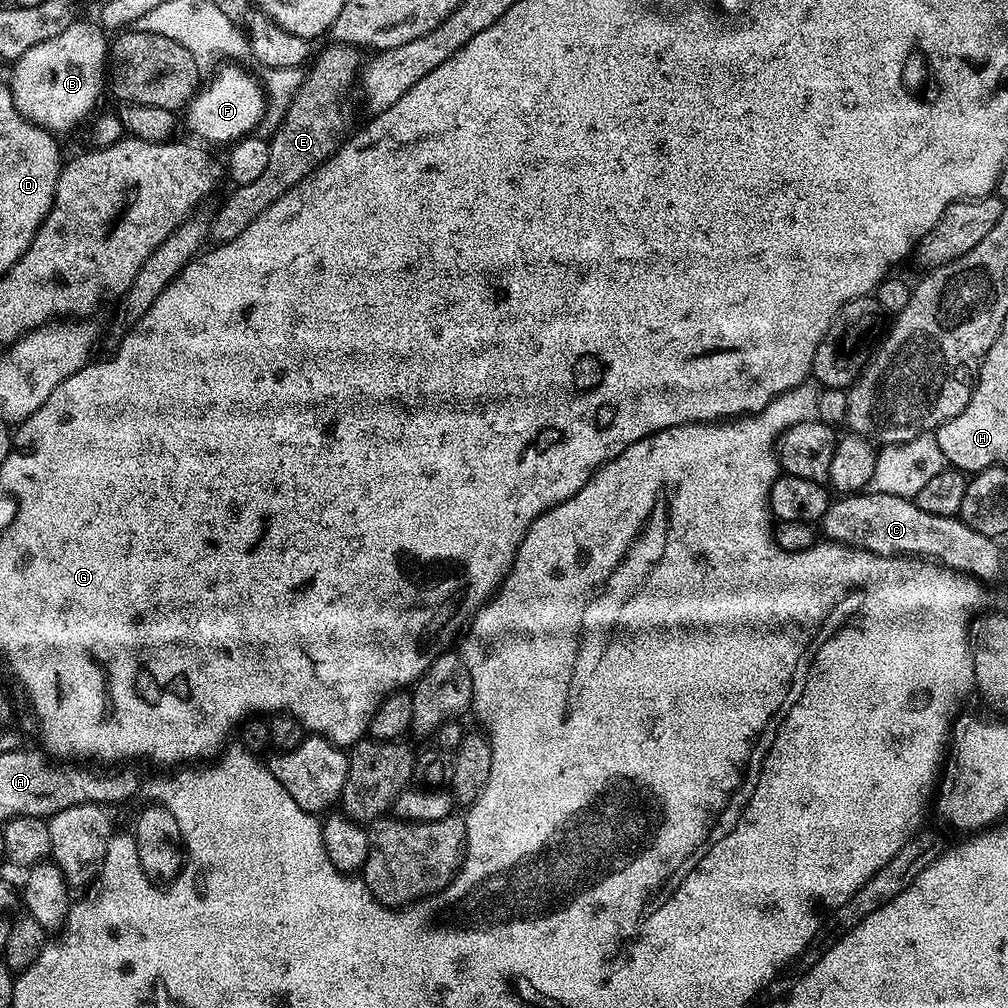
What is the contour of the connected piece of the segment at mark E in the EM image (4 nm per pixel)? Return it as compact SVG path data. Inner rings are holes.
M332 42L329 45L329 48L324 48L321 52L319 49L315 53L302 86L292 96L288 111L273 131L277 132L270 136L270 162L267 163L266 170L249 185L235 185L231 189L233 192L225 198L224 205L217 210L216 217L211 217L210 236L213 241L238 238L238 234L242 234L242 230L246 230L246 226L250 226L250 222L254 222L254 218L266 210L266 206L278 202L286 190L302 182L302 178L309 176L336 151L341 139L340 127L344 124L340 103L356 72L358 76L361 71L362 59L360 60L361 53L350 44Z

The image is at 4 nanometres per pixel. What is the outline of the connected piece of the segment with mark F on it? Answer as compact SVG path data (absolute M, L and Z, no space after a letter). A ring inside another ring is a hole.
M226 66L222 72L216 76L216 81L209 88L201 87L190 101L190 107L187 109L188 120L192 123L192 128L196 132L204 132L204 136L208 140L228 140L234 142L241 137L246 136L253 131L252 128L256 122L263 119L266 110L266 97L262 91L261 83L256 81L246 72L243 67Z

